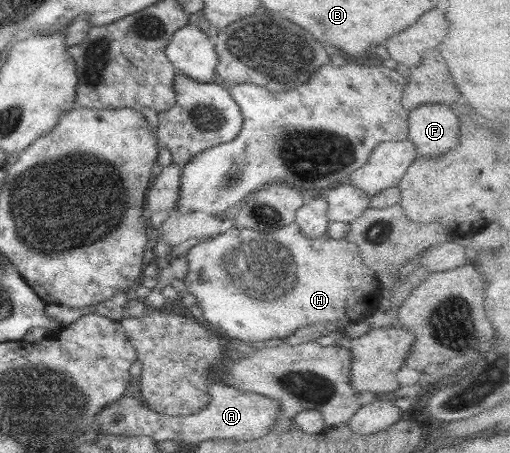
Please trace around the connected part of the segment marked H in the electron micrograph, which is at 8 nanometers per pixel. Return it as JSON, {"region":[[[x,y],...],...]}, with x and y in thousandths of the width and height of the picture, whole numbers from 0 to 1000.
{"region":[[[571,492],[527,514],[457,499],[457,503],[445,508],[441,514],[424,519],[418,525],[396,528],[388,539],[375,545],[367,556],[367,576],[371,576],[371,594],[363,627],[371,640],[367,647],[378,651],[386,662],[382,673],[390,673],[398,691],[402,691],[402,704],[410,713],[425,713],[425,722],[433,722],[449,744],[473,748],[473,753],[557,748],[575,740],[582,726],[596,720],[610,722],[612,715],[627,717],[629,713],[653,709],[702,711],[729,698],[735,687],[751,680],[749,647],[753,642],[747,636],[747,625],[739,620],[737,603],[712,585],[700,541],[676,525],[667,525],[665,530],[649,525],[641,512],[622,525],[602,523],[580,492]]]}

